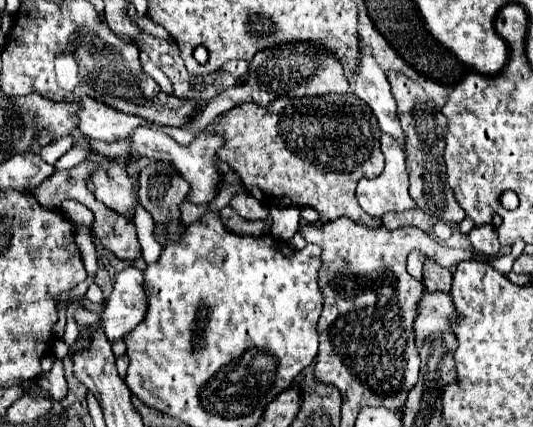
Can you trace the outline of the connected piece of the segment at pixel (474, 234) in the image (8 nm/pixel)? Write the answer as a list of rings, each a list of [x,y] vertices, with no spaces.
[[[494,225],[474,227],[474,229],[468,233],[468,239],[470,239],[472,247],[474,247],[476,251],[484,253],[486,257],[494,257],[494,255],[498,255],[498,251],[500,251],[500,243],[498,243],[498,235],[496,235]]]

